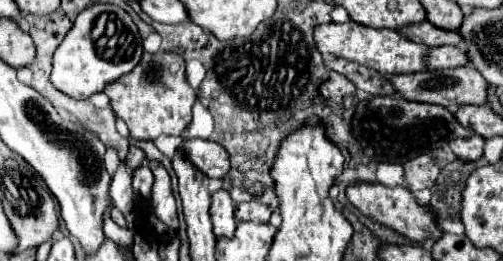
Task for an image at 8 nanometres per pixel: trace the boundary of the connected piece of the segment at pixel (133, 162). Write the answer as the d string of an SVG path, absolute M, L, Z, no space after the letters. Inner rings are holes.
M129 146L129 154L127 154L127 158L125 158L125 164L127 164L131 170L135 170L137 166L143 164L143 160L145 160L145 152L143 152L141 148L137 148L137 146Z

